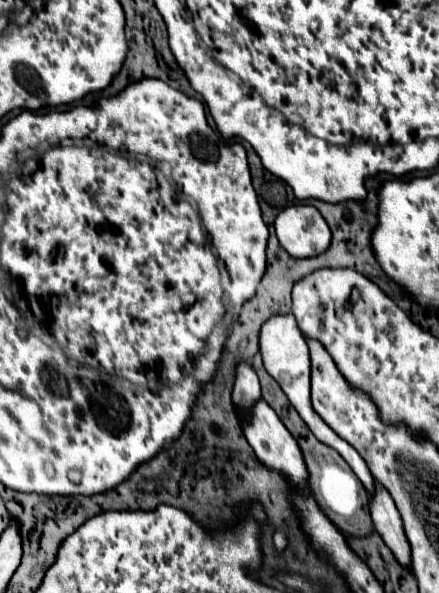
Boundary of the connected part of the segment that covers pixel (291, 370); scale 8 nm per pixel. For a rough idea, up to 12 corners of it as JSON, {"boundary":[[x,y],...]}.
{"boundary":[[293,313],[261,327],[267,373],[311,433],[333,447],[373,493],[361,455],[309,401],[309,347]]}

